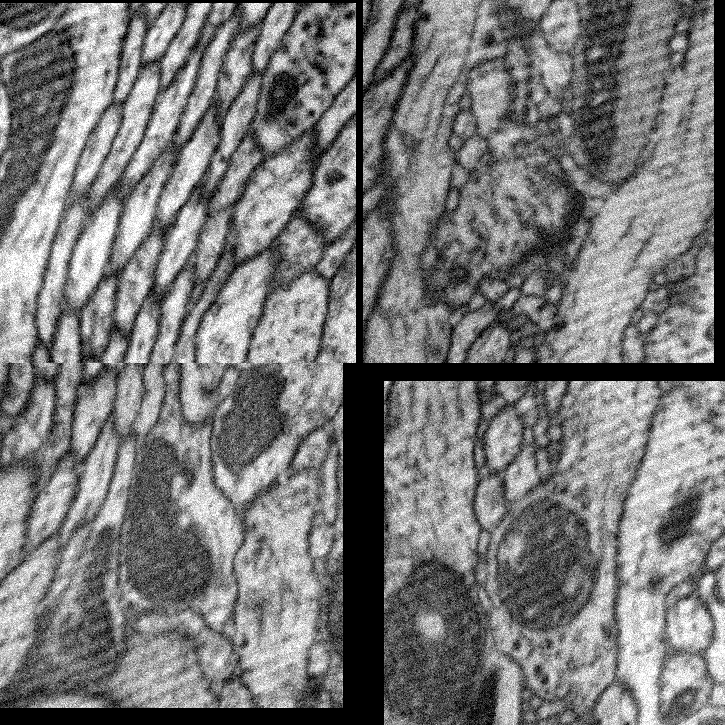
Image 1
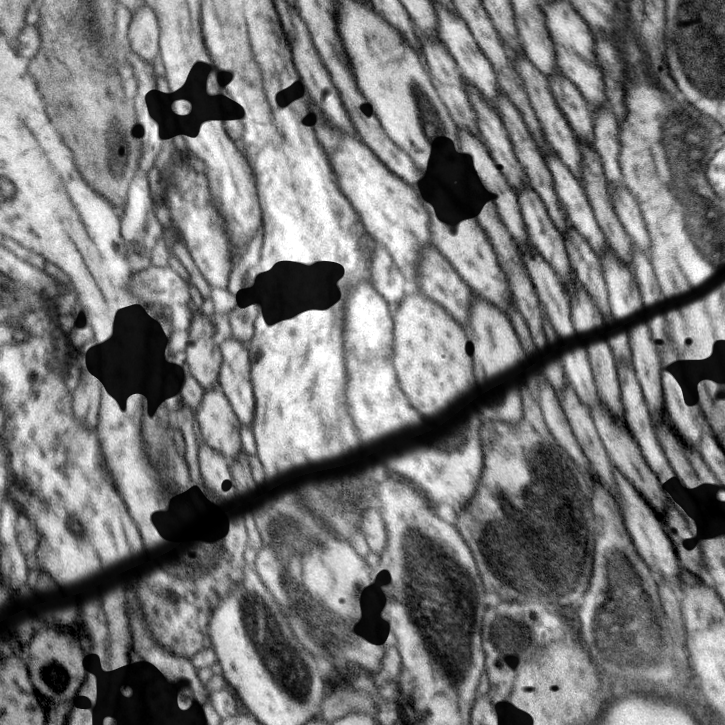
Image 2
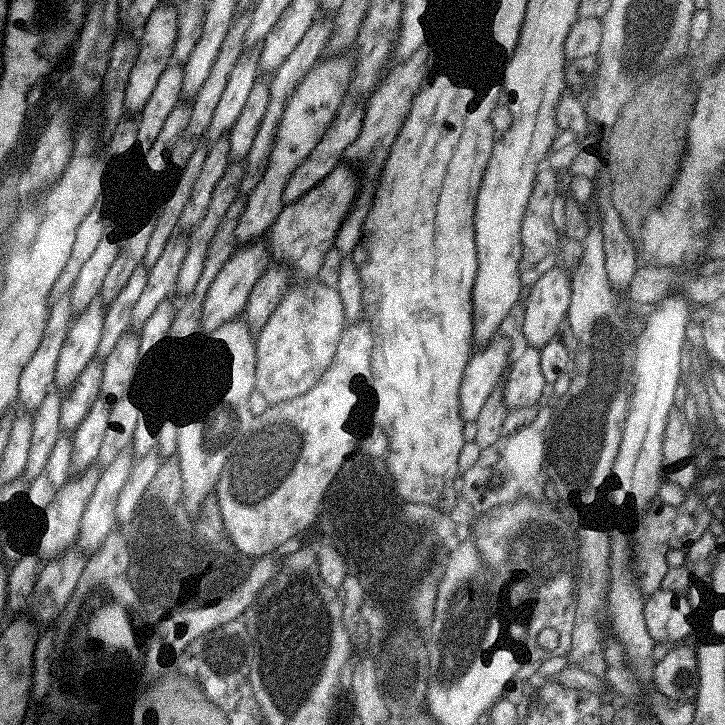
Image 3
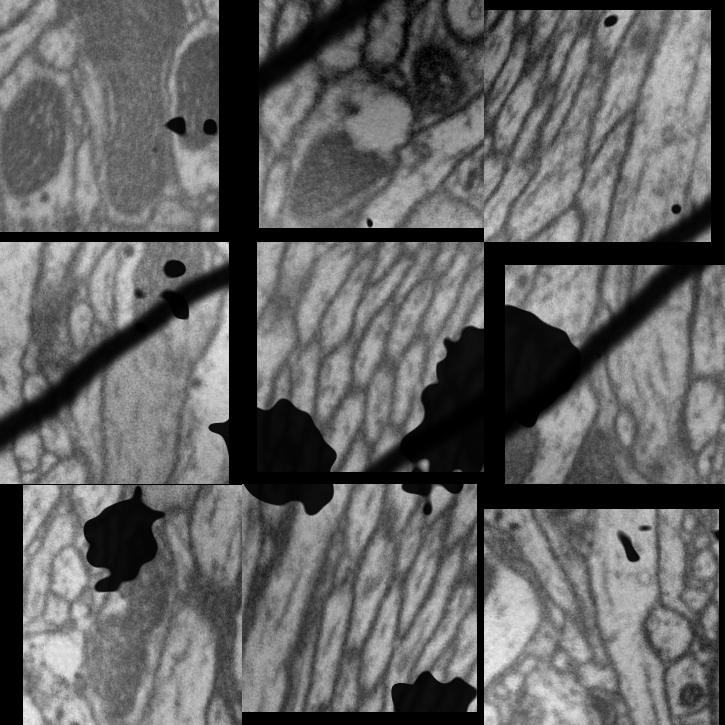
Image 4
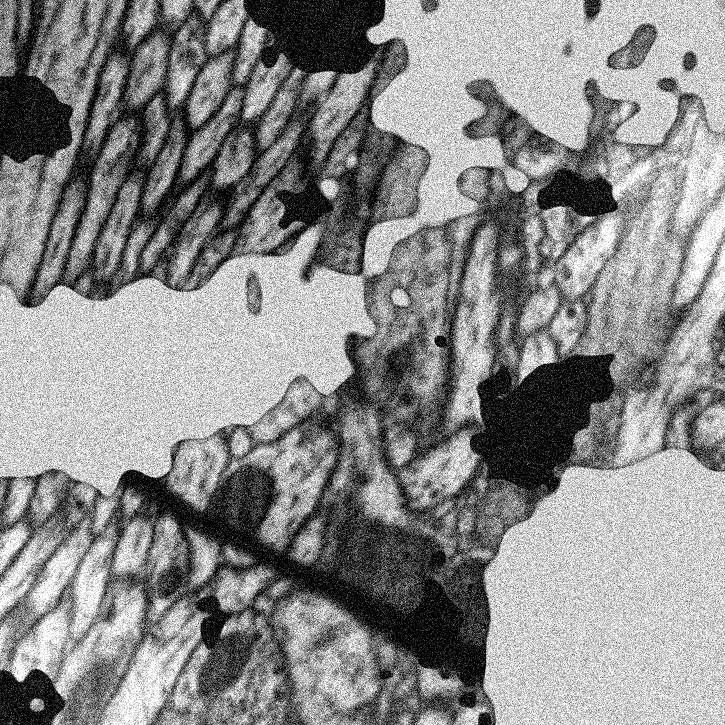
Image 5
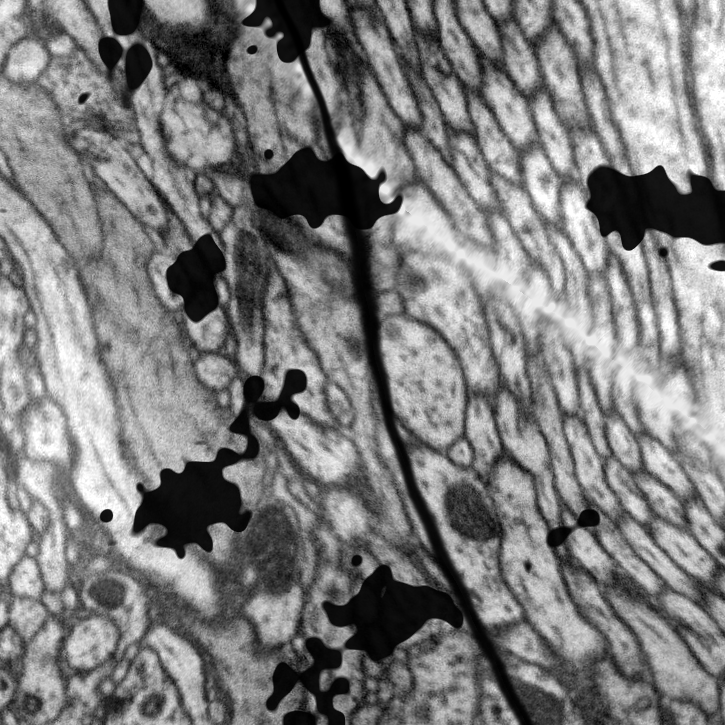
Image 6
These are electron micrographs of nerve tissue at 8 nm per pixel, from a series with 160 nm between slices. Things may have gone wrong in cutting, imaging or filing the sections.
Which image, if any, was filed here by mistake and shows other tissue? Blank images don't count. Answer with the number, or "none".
none

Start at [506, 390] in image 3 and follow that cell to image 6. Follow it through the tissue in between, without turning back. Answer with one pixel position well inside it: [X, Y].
[208, 325]

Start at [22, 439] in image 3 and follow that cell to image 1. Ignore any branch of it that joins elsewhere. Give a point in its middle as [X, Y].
[21, 375]

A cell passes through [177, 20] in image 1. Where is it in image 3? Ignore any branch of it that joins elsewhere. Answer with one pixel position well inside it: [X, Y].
[164, 100]

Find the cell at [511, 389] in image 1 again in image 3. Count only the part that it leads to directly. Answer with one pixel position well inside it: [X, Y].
[547, 300]

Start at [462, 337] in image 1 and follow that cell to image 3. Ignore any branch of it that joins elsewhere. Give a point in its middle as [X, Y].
[480, 374]

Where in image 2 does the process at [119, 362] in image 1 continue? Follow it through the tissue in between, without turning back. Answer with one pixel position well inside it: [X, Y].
[602, 363]

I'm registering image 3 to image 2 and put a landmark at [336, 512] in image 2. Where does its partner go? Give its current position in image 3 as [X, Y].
[365, 541]

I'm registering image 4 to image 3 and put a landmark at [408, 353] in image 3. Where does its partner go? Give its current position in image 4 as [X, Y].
[637, 350]

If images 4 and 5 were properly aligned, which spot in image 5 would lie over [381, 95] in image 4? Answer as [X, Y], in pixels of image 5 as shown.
[132, 576]

